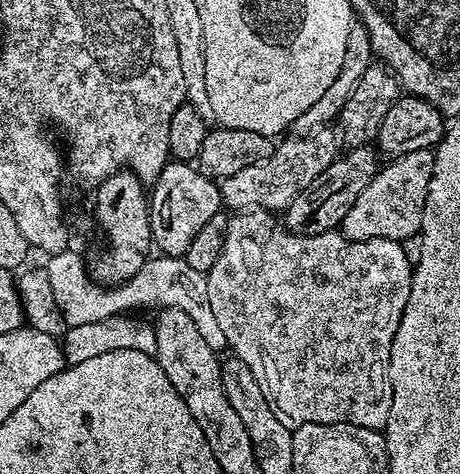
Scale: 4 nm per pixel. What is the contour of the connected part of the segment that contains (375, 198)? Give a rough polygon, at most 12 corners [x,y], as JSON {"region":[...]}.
{"region":[[434,149],[387,160],[344,222],[354,241],[422,231]]}

